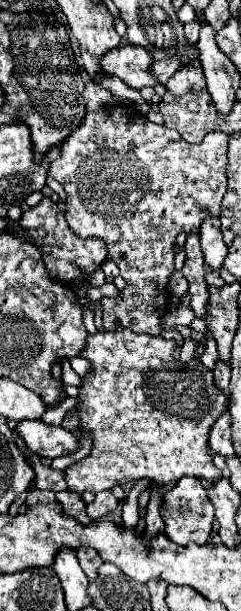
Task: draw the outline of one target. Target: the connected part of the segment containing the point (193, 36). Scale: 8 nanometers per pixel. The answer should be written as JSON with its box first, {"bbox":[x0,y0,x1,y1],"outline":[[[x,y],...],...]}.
{"bbox":[184,21,201,43],"outline":[[[191,21],[184,25],[185,38],[189,43],[197,43],[199,40],[199,31],[201,31],[201,23],[199,21]]]}

